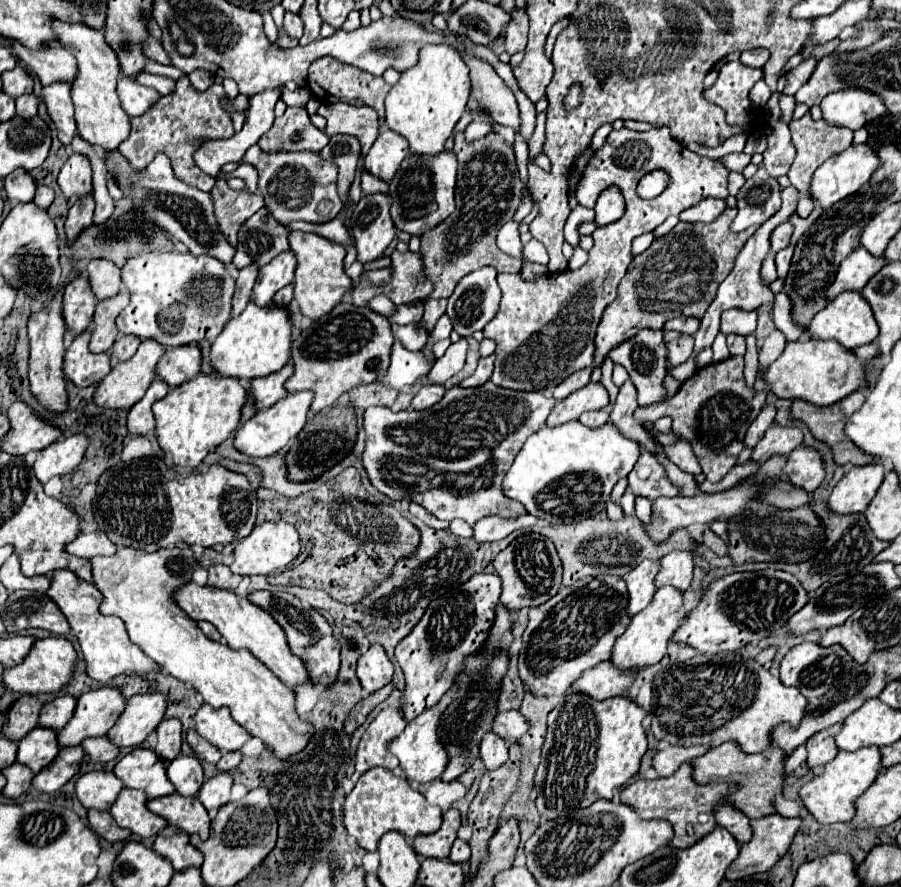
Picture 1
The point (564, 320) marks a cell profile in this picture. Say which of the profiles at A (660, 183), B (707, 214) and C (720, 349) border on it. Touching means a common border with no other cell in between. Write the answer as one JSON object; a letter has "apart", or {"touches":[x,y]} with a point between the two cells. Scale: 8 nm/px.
{"A":{"touches":[661,192]},"B":{"touches":[700,201]},"C":"apart"}

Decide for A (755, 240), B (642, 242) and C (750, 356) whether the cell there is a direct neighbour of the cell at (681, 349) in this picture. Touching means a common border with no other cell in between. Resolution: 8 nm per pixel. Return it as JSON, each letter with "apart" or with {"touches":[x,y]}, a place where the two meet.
{"A":{"touches":[690,355]},"B":"apart","C":"apart"}

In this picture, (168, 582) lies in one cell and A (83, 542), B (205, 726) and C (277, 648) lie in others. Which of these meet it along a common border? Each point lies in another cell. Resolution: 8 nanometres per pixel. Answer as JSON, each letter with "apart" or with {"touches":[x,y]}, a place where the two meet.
{"A":{"touches":[105,555]},"B":{"touches":[231,715]},"C":{"touches":[261,661]}}

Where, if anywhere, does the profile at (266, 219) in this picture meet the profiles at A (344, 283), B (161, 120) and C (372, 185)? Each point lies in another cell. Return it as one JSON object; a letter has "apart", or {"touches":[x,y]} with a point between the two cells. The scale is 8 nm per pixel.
{"A":{"touches":[287,239]},"B":"apart","C":"apart"}

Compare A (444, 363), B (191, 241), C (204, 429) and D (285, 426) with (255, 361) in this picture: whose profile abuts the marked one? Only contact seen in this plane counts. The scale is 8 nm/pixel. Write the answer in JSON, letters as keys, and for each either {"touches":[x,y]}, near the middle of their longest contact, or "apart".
{"A":"apart","B":"apart","C":{"touches":[229,376]},"D":"apart"}

